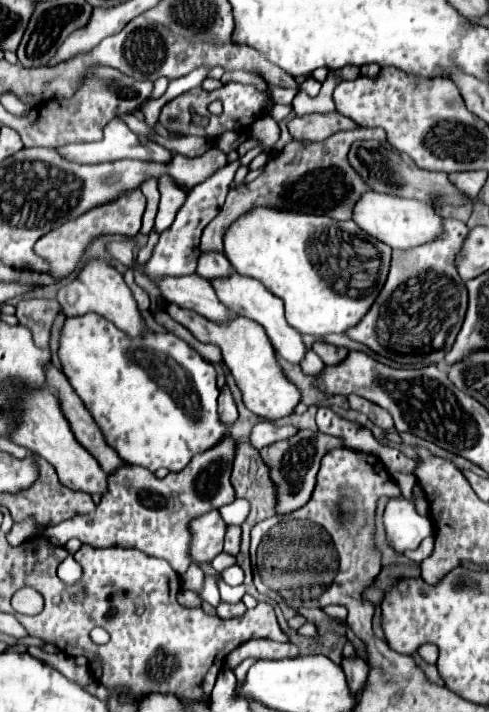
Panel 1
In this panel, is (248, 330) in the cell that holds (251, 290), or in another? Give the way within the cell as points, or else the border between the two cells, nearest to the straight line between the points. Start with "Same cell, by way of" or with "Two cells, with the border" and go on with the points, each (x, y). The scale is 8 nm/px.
Two cells, with the border (238, 317), (242, 316), (260, 324), (265, 329), (276, 353)

